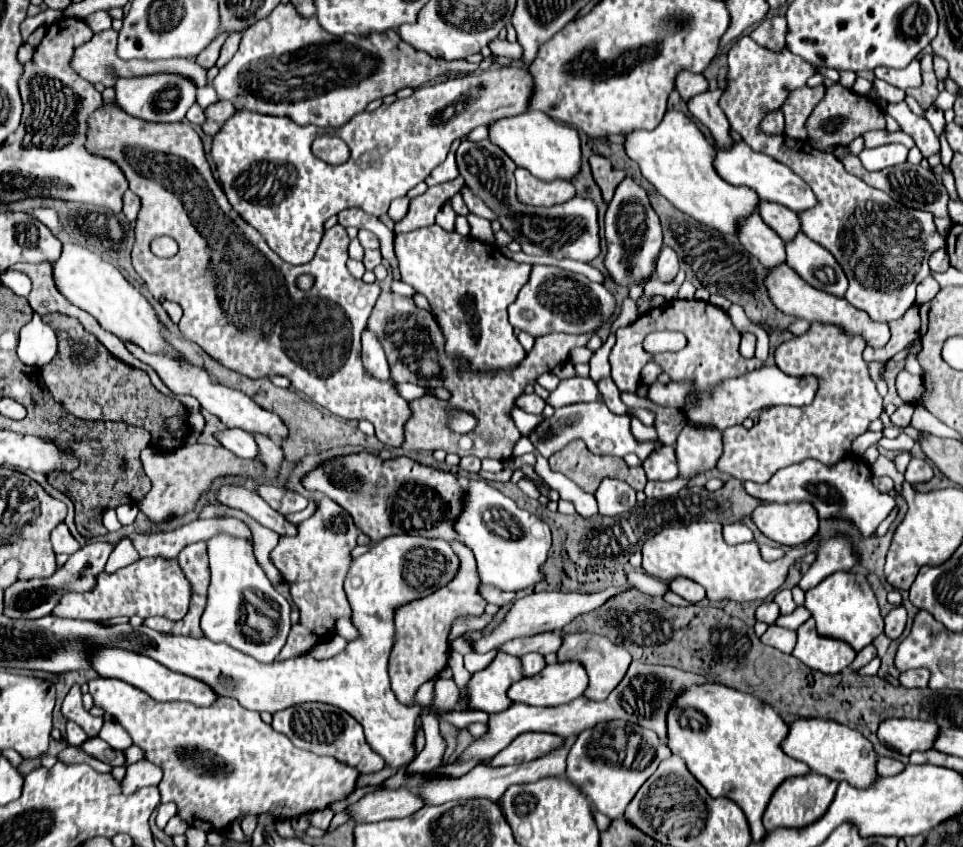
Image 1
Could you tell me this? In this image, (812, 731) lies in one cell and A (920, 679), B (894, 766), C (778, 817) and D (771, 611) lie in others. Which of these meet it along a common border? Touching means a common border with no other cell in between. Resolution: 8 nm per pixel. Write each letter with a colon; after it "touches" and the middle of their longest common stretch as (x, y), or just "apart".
A: apart
B: touches (875, 768)
C: touches (825, 775)
D: apart

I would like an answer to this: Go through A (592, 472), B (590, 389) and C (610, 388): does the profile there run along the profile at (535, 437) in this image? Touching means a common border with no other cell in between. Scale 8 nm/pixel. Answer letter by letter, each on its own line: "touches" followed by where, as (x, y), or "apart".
A: touches (587, 449)
B: touches (576, 403)
C: touches (613, 411)

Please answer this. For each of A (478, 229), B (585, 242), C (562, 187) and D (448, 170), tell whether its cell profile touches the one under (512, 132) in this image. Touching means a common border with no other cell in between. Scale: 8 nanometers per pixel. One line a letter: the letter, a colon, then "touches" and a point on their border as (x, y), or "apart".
A: apart
B: touches (503, 151)
C: touches (542, 179)
D: apart

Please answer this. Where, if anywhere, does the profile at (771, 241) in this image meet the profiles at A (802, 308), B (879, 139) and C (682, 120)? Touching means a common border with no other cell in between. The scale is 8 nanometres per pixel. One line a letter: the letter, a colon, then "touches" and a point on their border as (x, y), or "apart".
A: touches (775, 265)
B: apart
C: touches (743, 218)

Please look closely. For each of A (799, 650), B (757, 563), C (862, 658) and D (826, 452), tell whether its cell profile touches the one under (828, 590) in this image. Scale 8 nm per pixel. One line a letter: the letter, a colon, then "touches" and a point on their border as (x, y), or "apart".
A: touches (830, 637)
B: apart
C: touches (864, 647)
D: apart

